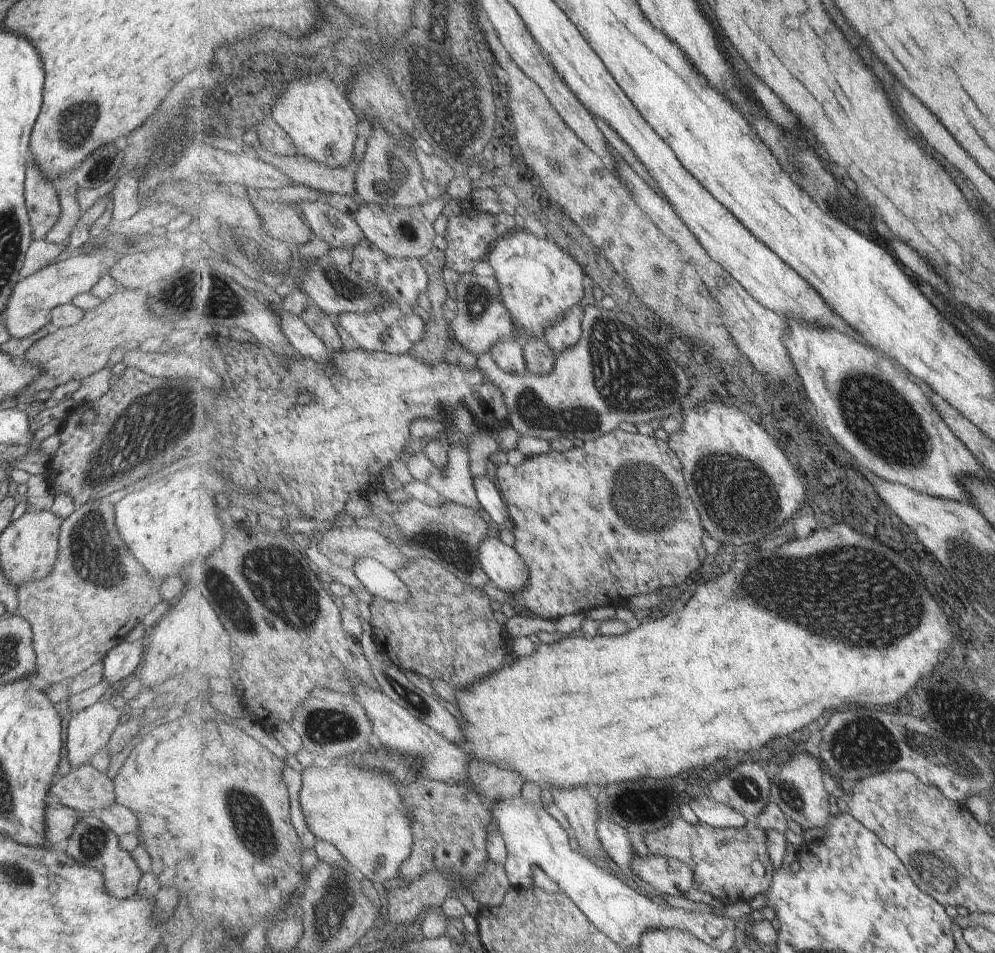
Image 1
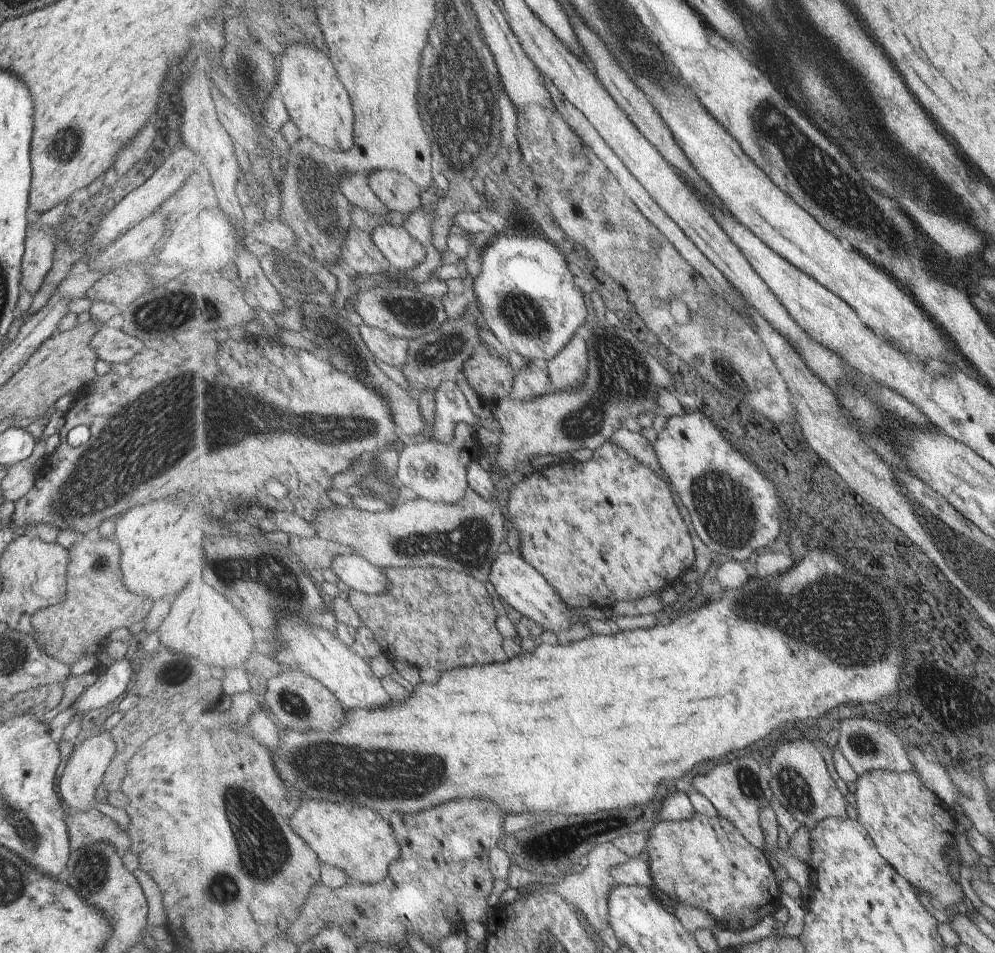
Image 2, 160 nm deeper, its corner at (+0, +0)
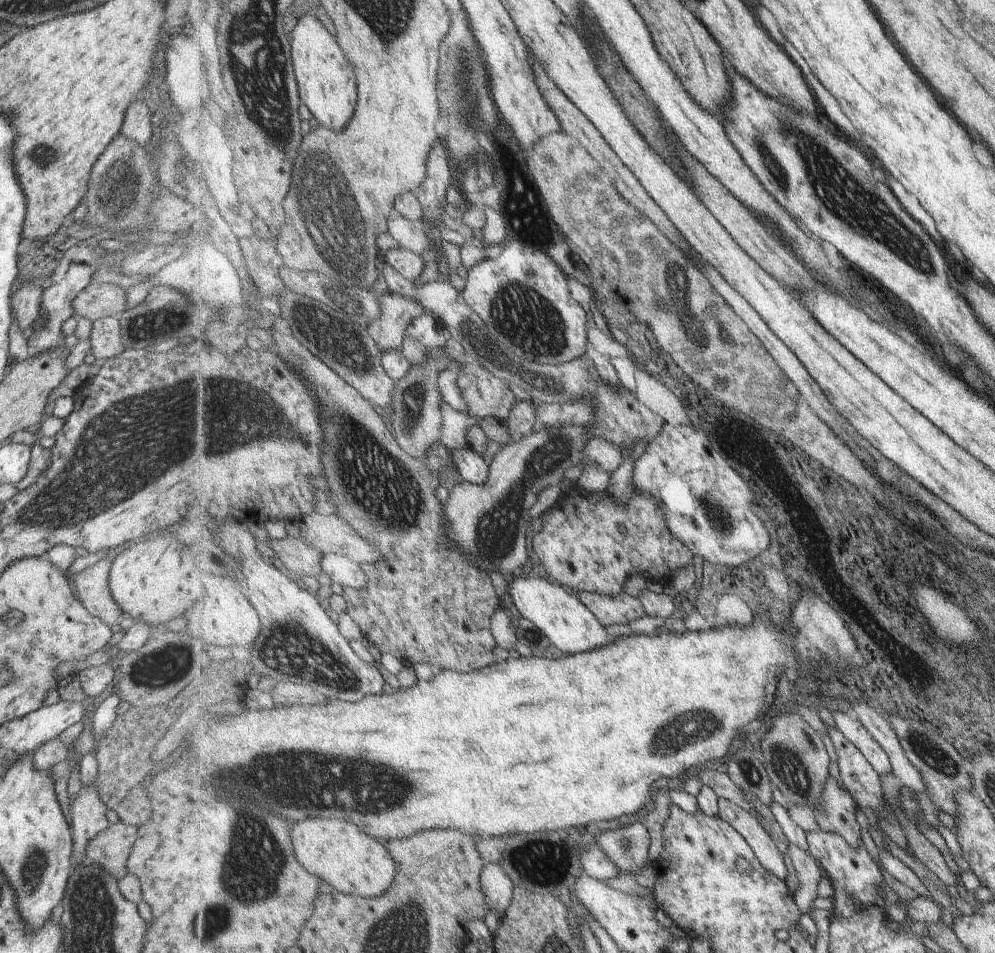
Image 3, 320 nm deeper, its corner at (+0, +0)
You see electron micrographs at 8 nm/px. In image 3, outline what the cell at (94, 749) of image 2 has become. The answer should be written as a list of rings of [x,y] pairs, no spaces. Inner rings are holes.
[[[97,782],[90,787],[84,787],[82,785],[78,800],[74,802],[74,805],[70,803],[70,809],[73,818],[72,824],[70,825],[71,835],[73,836],[73,855],[82,864],[82,862],[87,860],[88,844],[91,844],[94,838],[97,838],[102,832],[105,832],[109,825],[105,816],[107,806],[99,799]]]

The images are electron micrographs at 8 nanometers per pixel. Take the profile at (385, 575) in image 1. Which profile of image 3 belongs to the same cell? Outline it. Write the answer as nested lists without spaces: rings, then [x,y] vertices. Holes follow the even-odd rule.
[[[326,554],[322,560],[322,568],[333,582],[338,582],[344,588],[354,587],[360,590],[369,583],[362,565],[341,554]]]

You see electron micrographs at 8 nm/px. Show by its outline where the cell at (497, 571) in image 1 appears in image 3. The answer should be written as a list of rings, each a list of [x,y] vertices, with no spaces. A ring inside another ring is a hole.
[[[518,577],[510,580],[514,610],[540,628],[544,641],[551,643],[560,655],[577,655],[610,645],[613,640],[606,624],[584,604],[578,594],[552,578]]]

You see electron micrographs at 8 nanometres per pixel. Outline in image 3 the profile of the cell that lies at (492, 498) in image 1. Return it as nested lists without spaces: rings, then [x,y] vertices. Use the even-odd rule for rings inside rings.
[[[472,446],[452,449],[453,460],[458,466],[463,480],[484,484],[488,482],[491,465],[488,465],[483,454],[476,452]]]

